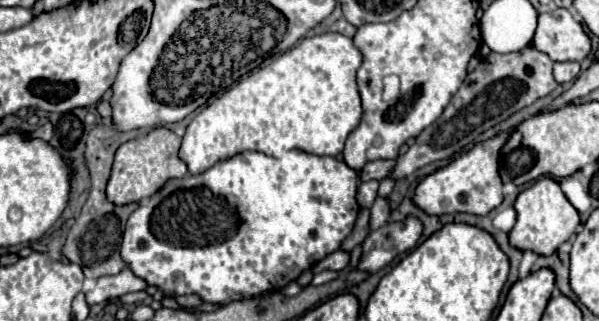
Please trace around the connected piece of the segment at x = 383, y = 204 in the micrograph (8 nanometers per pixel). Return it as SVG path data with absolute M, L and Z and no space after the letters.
M376 198L374 206L372 206L372 218L370 218L370 230L380 228L390 214L390 200L388 198Z

